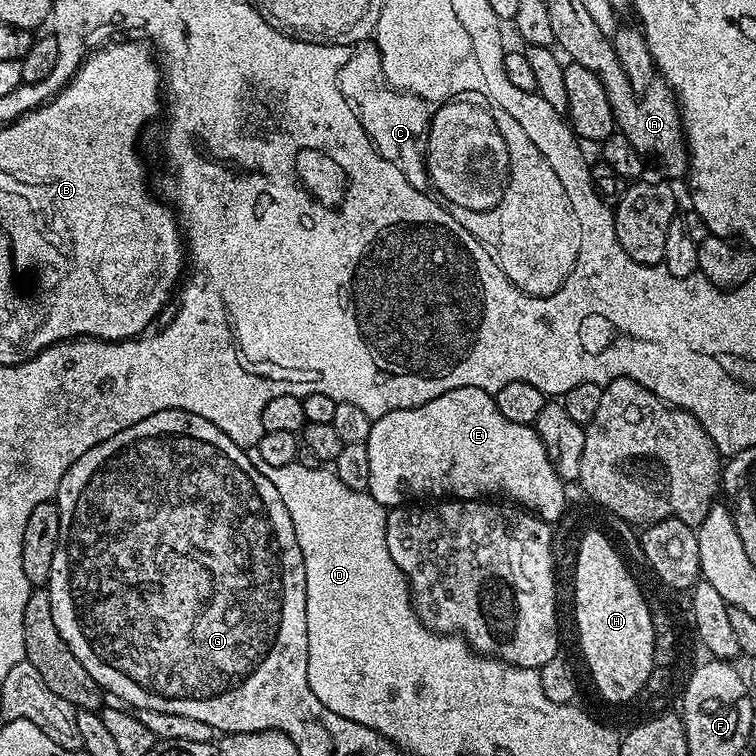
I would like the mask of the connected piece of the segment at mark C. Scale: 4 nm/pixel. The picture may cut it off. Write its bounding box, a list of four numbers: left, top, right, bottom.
[338,42,434,192]

